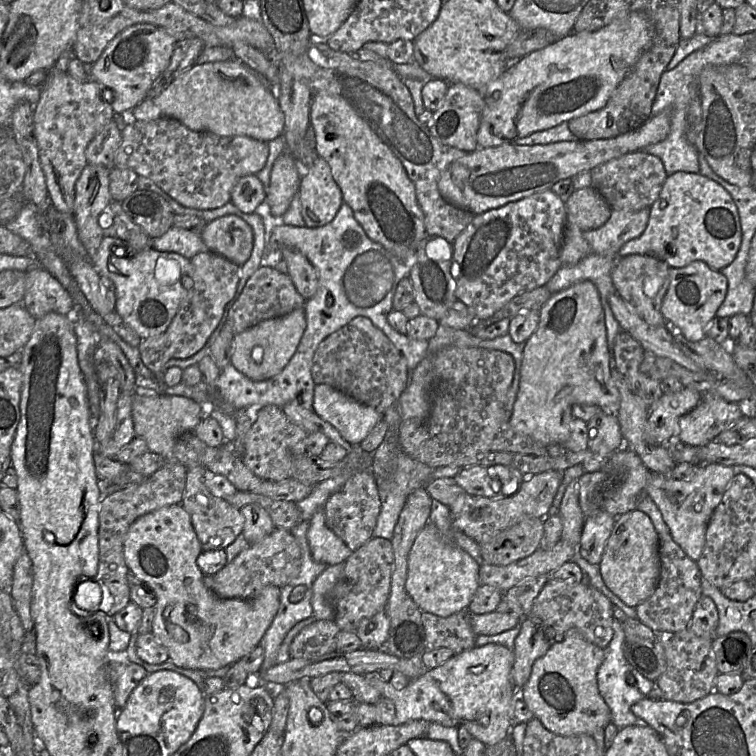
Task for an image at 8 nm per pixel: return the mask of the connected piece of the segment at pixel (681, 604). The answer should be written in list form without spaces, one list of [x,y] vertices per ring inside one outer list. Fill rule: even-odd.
[[[663,517],[661,518],[661,532],[659,532],[655,524],[653,524],[658,535],[658,552],[660,567],[658,584],[654,593],[647,600],[637,605],[635,607],[635,610],[638,619],[655,632],[682,631],[688,627],[692,618],[695,605],[701,595],[703,595],[701,591],[702,575],[700,573],[697,563],[693,561],[684,552],[684,550],[679,546],[676,541],[674,541],[669,527],[665,523]]]

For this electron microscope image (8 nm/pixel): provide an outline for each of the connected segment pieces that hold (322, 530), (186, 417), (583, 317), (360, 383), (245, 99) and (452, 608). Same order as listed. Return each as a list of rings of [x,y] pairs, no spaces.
[[[324,508],[309,519],[308,545],[313,559],[327,566],[345,562],[353,553],[351,549],[326,524]]]
[[[136,391],[132,400],[135,435],[143,438],[150,451],[162,456],[170,455],[177,438],[195,430],[204,418],[202,404],[184,396]]]
[[[584,280],[552,294],[539,311],[538,327],[523,344],[519,390],[509,422],[515,431],[531,437],[544,447],[553,444],[564,446],[570,436],[574,405],[596,405],[603,412],[616,416],[620,394],[610,373],[611,353],[607,344],[605,313],[595,284]]]
[[[357,316],[328,335],[312,359],[315,384],[328,384],[384,414],[399,399],[409,382],[407,362],[401,352],[372,321]]]
[[[236,59],[194,63],[160,95],[142,100],[130,112],[129,118],[143,121],[173,118],[192,131],[204,131],[223,137],[248,136],[264,142],[283,136],[285,129],[285,116],[276,91]]]
[[[428,522],[412,545],[405,587],[421,611],[447,617],[467,609],[480,585],[480,566],[467,552],[451,543],[436,525]]]

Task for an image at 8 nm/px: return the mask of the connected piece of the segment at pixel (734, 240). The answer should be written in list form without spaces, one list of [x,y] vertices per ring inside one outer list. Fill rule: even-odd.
[[[678,171],[668,175],[658,198],[650,207],[648,224],[643,234],[625,243],[618,256],[653,255],[671,268],[702,261],[720,271],[733,262],[741,240],[738,209],[728,191],[700,173]]]

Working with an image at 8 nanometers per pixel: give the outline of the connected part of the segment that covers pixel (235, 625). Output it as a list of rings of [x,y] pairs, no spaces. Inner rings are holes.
[[[182,504],[164,506],[138,517],[124,541],[124,559],[129,571],[144,581],[156,596],[151,632],[165,646],[170,660],[186,669],[219,669],[239,661],[260,644],[279,608],[281,588],[268,585],[248,599],[220,598],[203,583],[204,574],[197,564],[201,551],[191,516]]]

